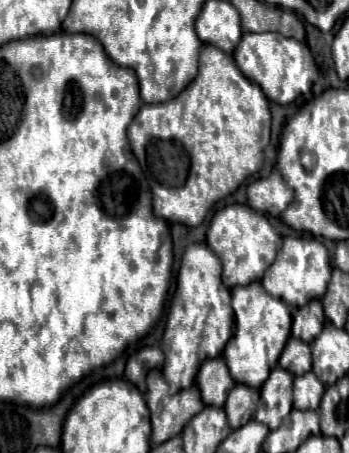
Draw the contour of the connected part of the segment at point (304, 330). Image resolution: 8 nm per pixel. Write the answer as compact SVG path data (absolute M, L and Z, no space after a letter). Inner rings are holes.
M319 300L309 302L307 306L301 306L293 314L293 336L311 344L323 330L325 316L323 306Z

